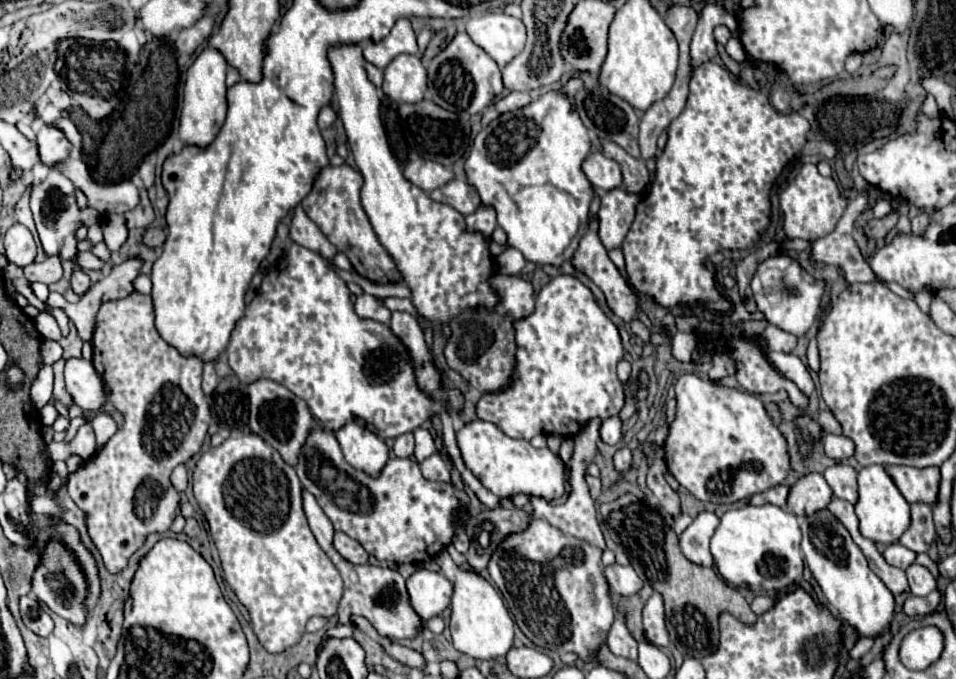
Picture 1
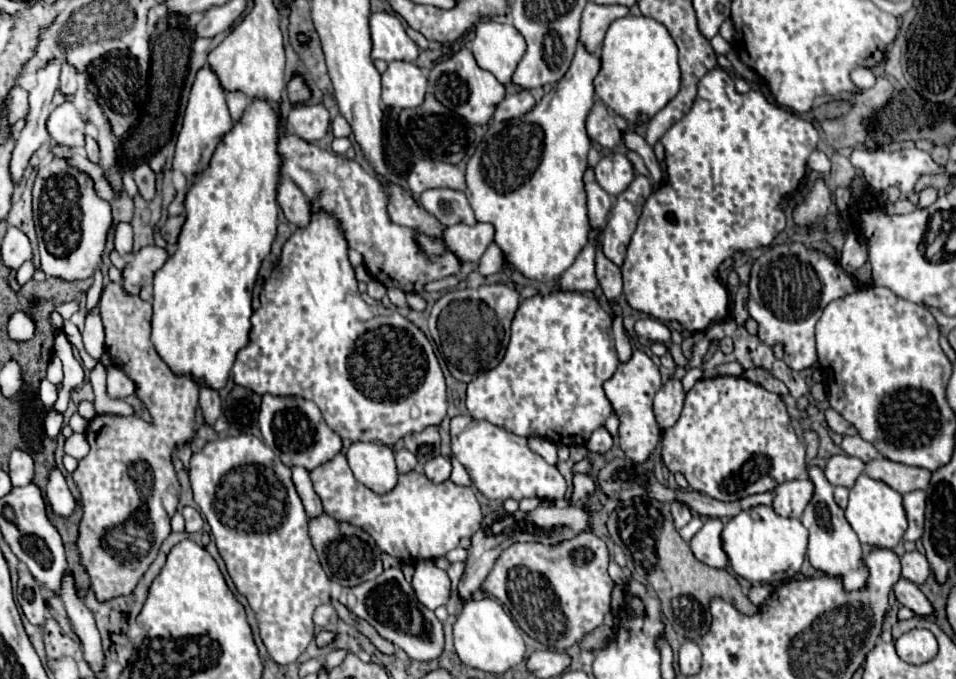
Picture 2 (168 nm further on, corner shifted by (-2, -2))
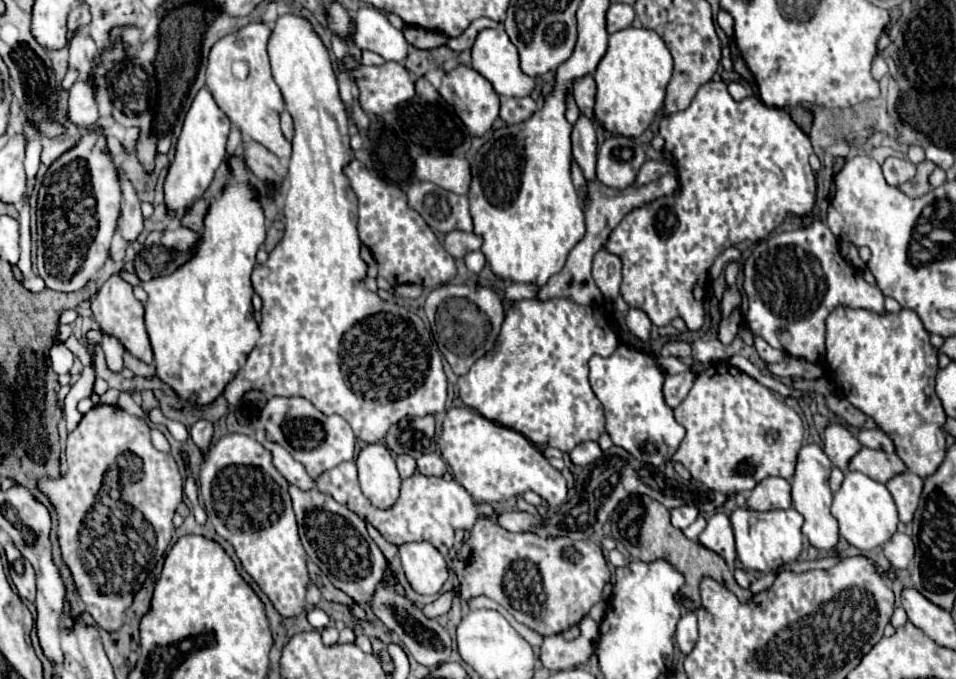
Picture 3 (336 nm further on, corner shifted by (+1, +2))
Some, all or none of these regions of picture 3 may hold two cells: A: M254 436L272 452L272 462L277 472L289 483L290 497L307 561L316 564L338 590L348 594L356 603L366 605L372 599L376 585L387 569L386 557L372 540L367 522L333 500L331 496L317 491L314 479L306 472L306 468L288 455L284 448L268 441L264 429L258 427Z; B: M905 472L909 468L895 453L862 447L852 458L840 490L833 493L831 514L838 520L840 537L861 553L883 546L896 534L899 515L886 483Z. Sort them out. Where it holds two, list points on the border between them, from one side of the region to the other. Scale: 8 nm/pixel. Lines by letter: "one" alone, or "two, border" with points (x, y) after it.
A: two, border (289, 485), (292, 484), (303, 491), (314, 487)
B: two, border (849, 471), (861, 471), (885, 484)

